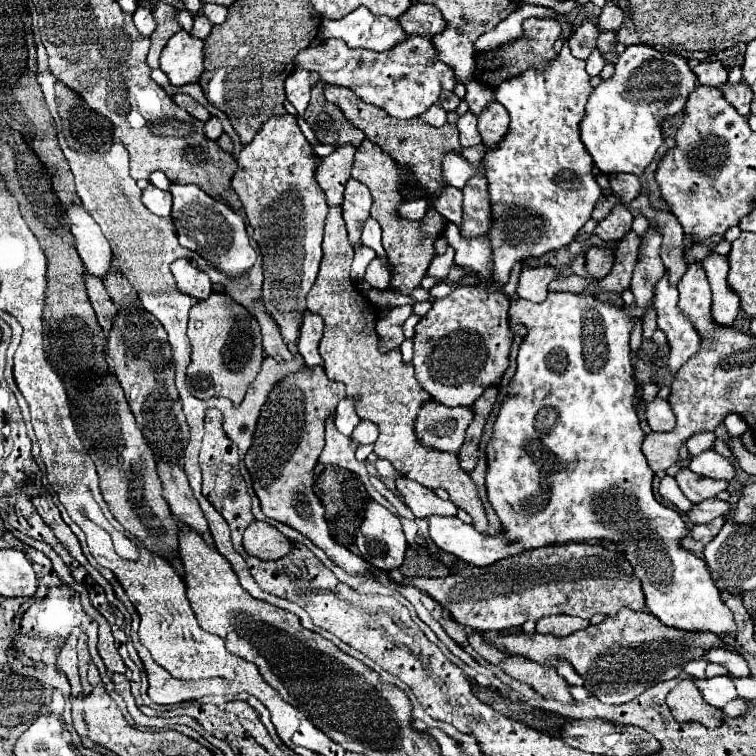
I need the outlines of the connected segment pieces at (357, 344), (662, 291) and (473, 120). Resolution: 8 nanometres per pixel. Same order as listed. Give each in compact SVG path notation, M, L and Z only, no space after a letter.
M331 206L325 222L323 260L317 280L307 296L307 308L325 320L325 334L319 344L323 368L331 380L347 386L347 396L357 400L357 414L361 420L373 420L379 426L379 438L375 442L375 454L389 460L401 476L407 476L425 488L443 488L449 500L463 508L471 518L477 532L489 536L489 520L479 498L477 484L471 480L457 460L457 454L425 448L415 436L415 420L425 402L431 402L429 394L419 386L411 364L403 364L401 350L393 348L381 352L381 338L375 330L379 310L367 300L349 276L353 262L353 246L349 244L347 228L343 222L341 206Z
M667 274L655 286L653 306L657 308L658 328L665 333L671 352L667 366L675 374L689 356L699 348L699 334L693 324L681 314L678 306L679 292L675 286L669 286Z
M465 112L463 116L459 116L457 126L459 126L459 142L463 148L481 144L481 134L477 130L477 116L473 116L473 112Z

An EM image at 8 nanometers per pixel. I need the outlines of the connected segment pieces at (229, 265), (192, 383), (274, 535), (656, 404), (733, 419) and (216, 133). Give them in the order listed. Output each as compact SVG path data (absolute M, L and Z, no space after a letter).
M171 184L171 194L173 194L171 216L181 246L201 254L219 270L227 272L227 276L239 276L241 272L253 266L257 254L249 244L245 222L237 212L233 212L225 202L207 196L193 184Z
M213 292L207 300L199 300L189 312L189 340L191 340L191 364L187 368L187 388L193 396L207 400L213 396L225 396L235 406L241 404L247 386L255 380L259 366L263 362L263 346L261 346L261 332L259 322L255 316L241 304L235 304L225 296L225 292Z
M255 520L243 534L243 546L261 560L277 560L293 550L293 542L275 526Z
M655 398L647 404L646 421L654 432L670 432L675 428L675 415L669 402Z
M735 413L728 414L724 420L724 424L731 436L740 436L748 430L745 420Z
M211 118L207 124L205 124L205 134L211 138L211 140L217 140L221 134L223 134L223 128L221 128L221 120L219 118Z

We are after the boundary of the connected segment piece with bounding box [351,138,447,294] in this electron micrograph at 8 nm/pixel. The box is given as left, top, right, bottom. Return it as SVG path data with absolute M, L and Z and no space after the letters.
M365 138L361 142L361 146L357 148L351 176L361 180L371 190L371 196L373 196L371 216L379 222L379 226L383 230L383 248L389 256L389 264L393 266L391 286L403 294L411 294L411 290L421 284L421 278L425 276L425 272L427 272L427 268L435 256L433 244L439 238L439 234L443 232L447 220L433 208L429 208L425 212L423 220L407 220L407 218L399 216L397 210L405 202L401 188L405 184L415 186L417 180L407 166L395 164L395 160L387 152L383 152L379 144L373 144L369 138Z

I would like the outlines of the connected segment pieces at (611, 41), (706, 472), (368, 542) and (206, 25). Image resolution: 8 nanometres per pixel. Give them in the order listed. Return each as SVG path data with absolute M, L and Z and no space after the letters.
M599 32L597 37L597 48L601 54L604 54L604 59L610 61L613 64L617 62L619 56L614 51L615 42L617 43L614 32Z
M707 450L707 452L695 456L693 460L691 458L685 459L682 461L682 467L688 467L690 461L691 470L695 474L701 474L701 476L707 476L707 478L715 478L715 480L721 480L721 478L731 480L735 476L735 470L733 470L731 462L727 458L723 458L723 456L719 456L713 450Z
M375 500L367 504L355 544L363 558L381 570L399 568L407 550L407 540L399 518Z
M201 14L195 16L195 24L191 28L191 34L201 38L201 40L205 40L209 36L209 32L211 32L211 22L205 16L201 16Z

